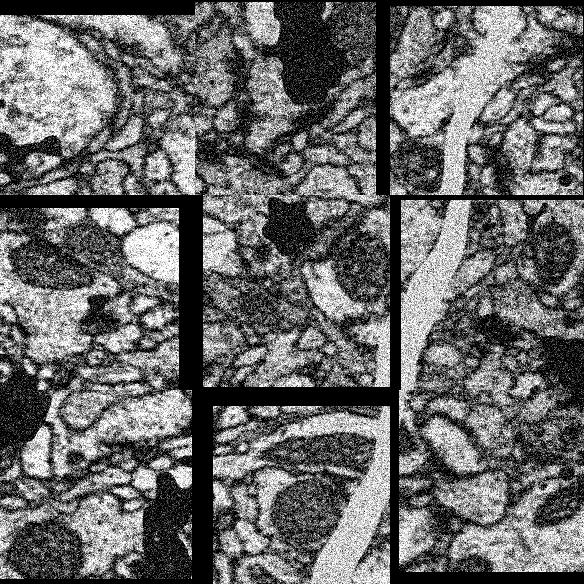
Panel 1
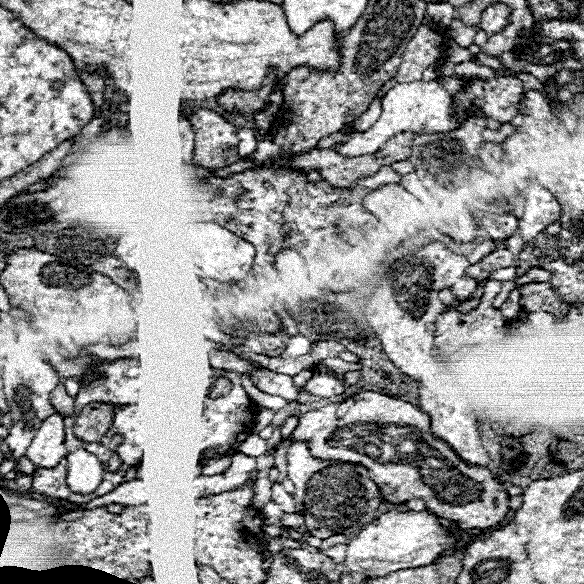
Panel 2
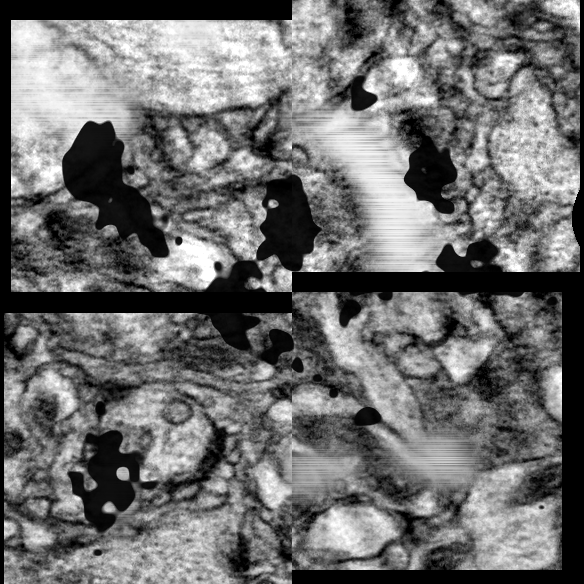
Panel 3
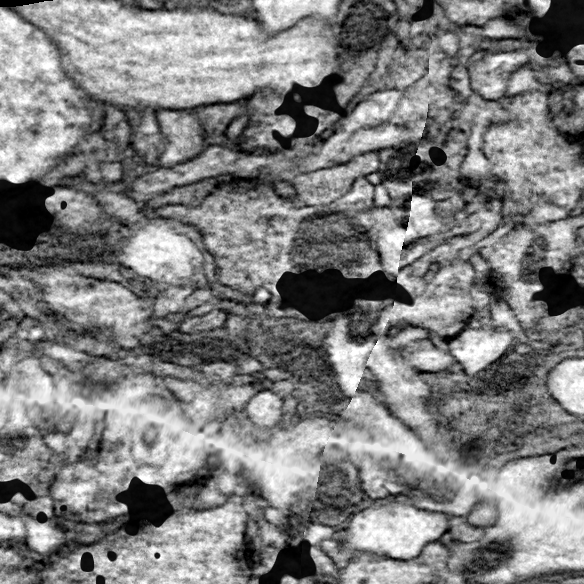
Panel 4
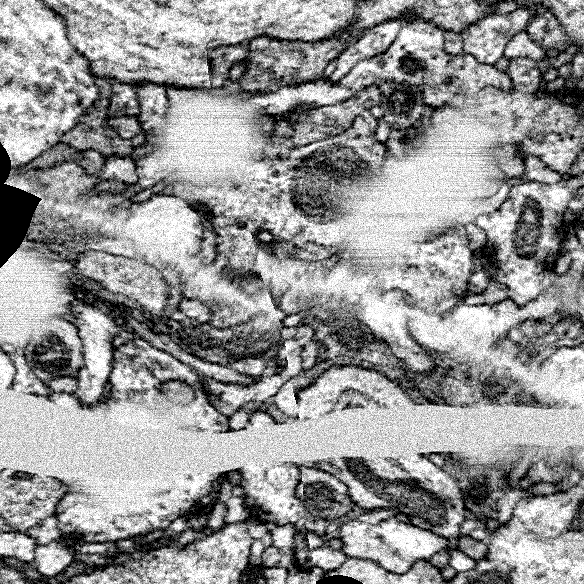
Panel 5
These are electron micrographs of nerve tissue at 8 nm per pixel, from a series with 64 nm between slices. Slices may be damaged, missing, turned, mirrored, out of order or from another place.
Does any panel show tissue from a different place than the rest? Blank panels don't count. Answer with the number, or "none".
none

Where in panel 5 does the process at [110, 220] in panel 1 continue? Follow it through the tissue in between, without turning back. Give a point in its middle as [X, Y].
[117, 168]

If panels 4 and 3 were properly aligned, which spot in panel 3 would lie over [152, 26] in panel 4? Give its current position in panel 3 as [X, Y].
[178, 31]

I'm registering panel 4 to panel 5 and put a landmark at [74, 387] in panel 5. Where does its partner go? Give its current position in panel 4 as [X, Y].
[68, 425]

